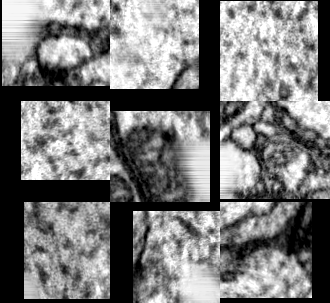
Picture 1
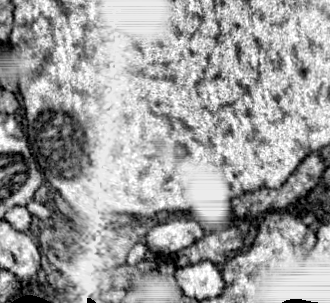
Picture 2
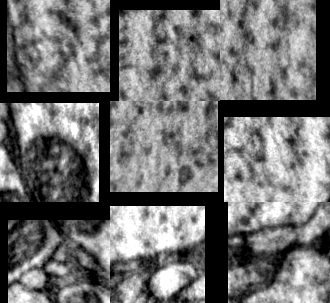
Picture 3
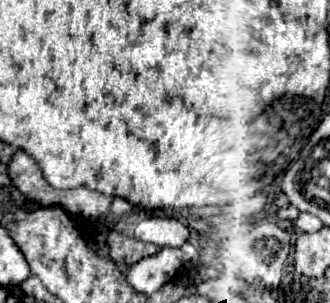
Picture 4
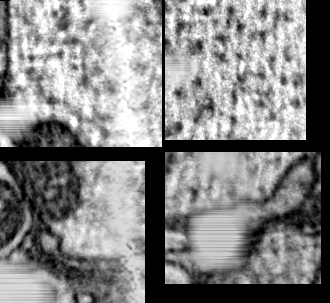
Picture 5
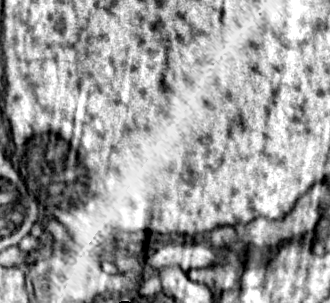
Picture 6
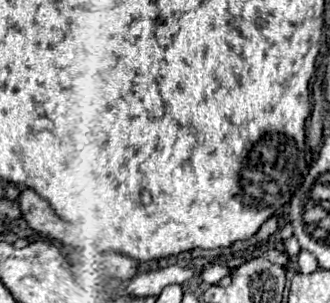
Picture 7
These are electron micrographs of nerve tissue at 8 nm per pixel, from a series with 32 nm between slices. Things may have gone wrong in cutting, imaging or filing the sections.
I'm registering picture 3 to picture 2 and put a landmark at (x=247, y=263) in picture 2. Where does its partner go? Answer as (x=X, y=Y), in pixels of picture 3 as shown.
(x=268, y=299)

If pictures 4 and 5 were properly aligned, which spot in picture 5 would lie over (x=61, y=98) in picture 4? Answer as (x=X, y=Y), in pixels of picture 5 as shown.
(x=256, y=112)

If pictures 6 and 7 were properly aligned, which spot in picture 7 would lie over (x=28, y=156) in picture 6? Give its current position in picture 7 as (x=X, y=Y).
(x=294, y=152)

